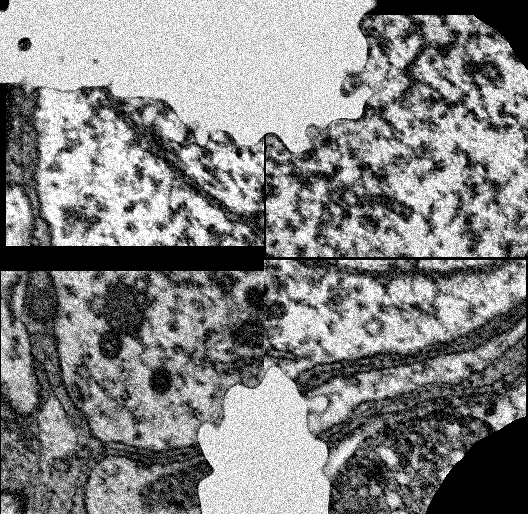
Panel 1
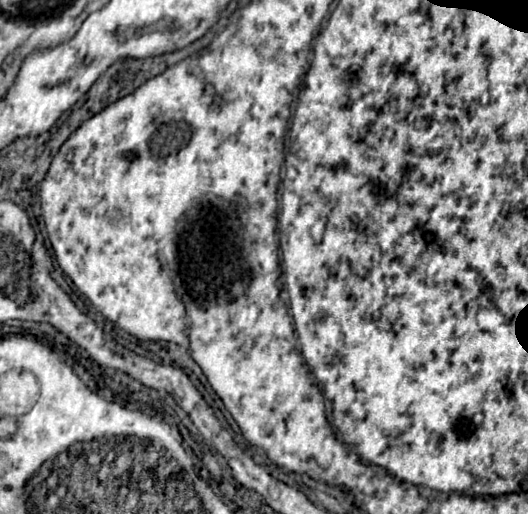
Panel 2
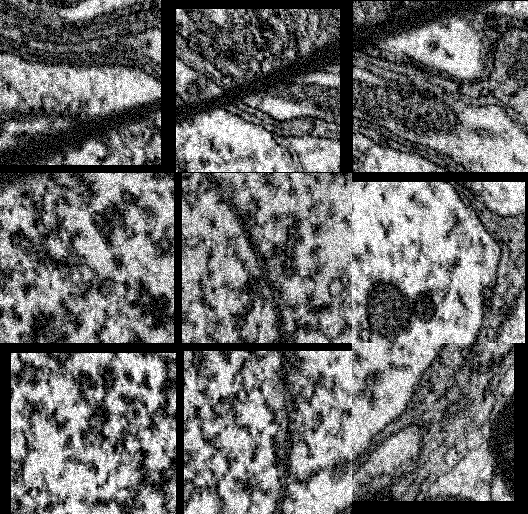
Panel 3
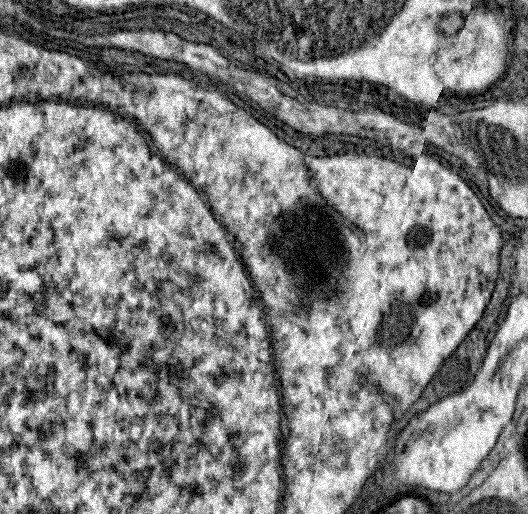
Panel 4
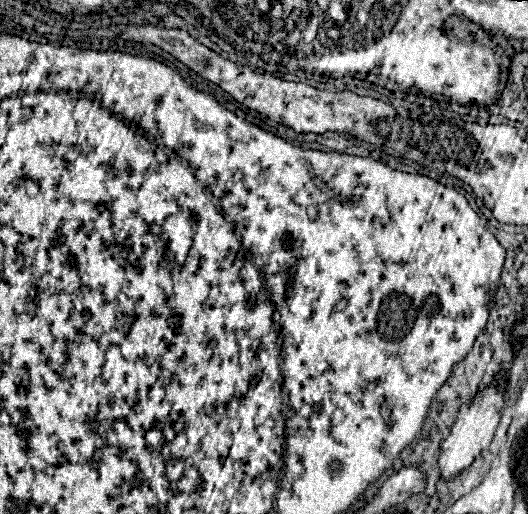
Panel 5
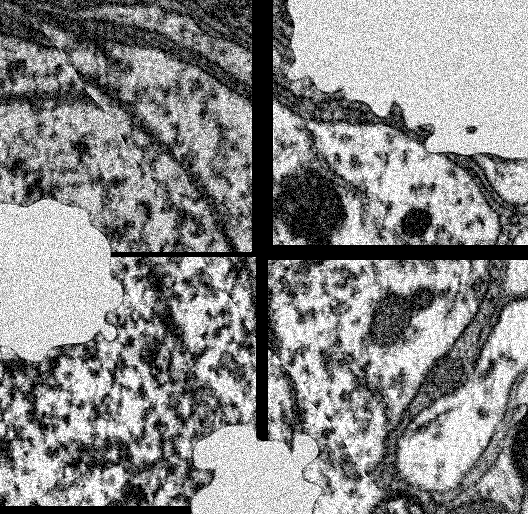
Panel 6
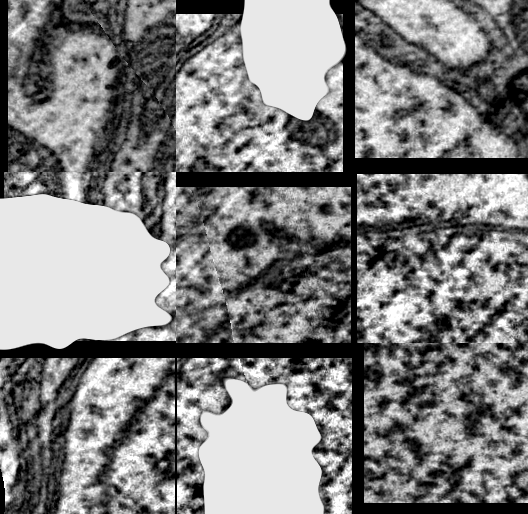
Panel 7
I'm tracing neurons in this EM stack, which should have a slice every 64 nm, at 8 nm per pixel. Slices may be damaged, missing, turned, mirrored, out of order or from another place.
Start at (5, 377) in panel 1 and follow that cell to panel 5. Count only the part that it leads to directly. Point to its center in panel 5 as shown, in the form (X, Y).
(473, 431)

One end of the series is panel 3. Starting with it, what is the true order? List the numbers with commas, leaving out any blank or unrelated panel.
3, 5, 7, 1, 6, 4, 2

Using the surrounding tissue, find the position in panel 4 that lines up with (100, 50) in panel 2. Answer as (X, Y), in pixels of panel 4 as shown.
(488, 390)

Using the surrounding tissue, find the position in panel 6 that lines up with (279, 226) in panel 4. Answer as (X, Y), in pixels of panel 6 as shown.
(281, 191)

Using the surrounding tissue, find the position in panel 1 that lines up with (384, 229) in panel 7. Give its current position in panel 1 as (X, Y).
(175, 167)

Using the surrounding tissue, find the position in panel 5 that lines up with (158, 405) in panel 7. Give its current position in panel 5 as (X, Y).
(144, 145)

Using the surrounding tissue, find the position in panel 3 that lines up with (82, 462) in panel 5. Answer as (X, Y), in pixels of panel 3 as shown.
(89, 464)

